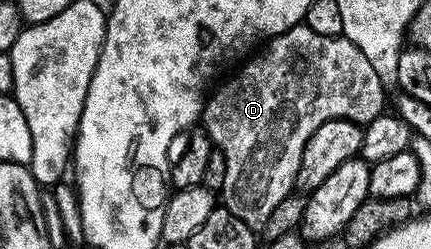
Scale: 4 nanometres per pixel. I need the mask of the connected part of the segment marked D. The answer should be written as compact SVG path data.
M305 23L294 25L278 37L269 38L263 57L254 57L242 69L239 77L230 77L218 90L207 96L200 118L201 128L210 136L210 143L224 155L224 187L220 191L221 204L236 219L244 219L252 230L261 230L268 223L268 215L280 199L295 192L296 171L300 171L300 155L317 129L332 119L348 119L360 126L383 116L387 86L376 75L372 63L364 59L360 47L347 37L316 35Z

